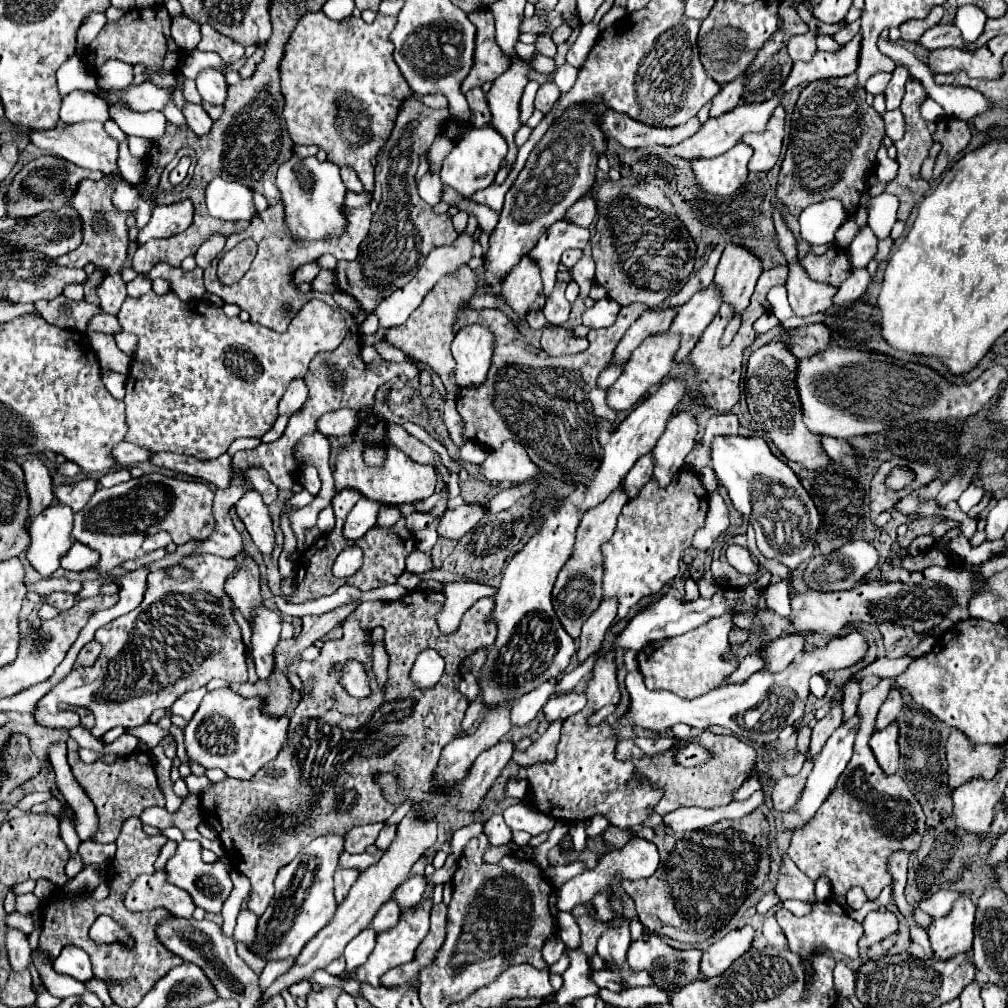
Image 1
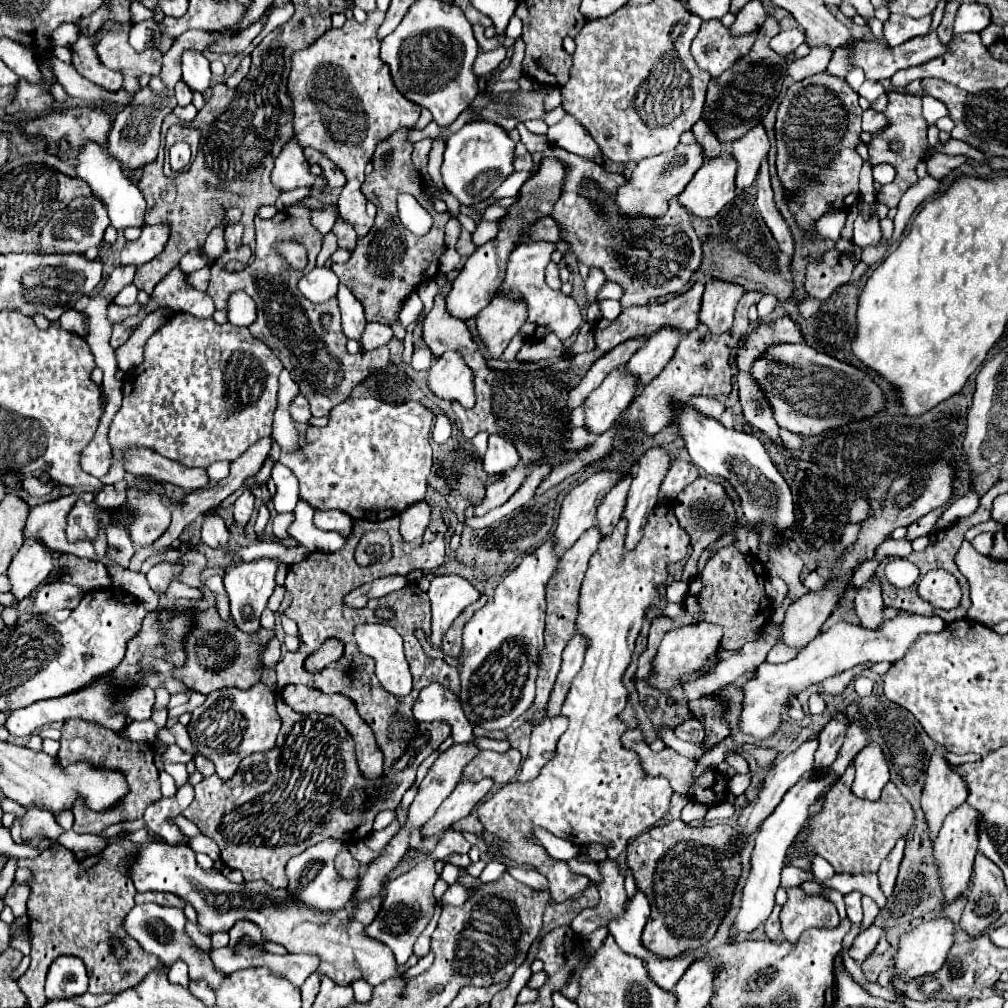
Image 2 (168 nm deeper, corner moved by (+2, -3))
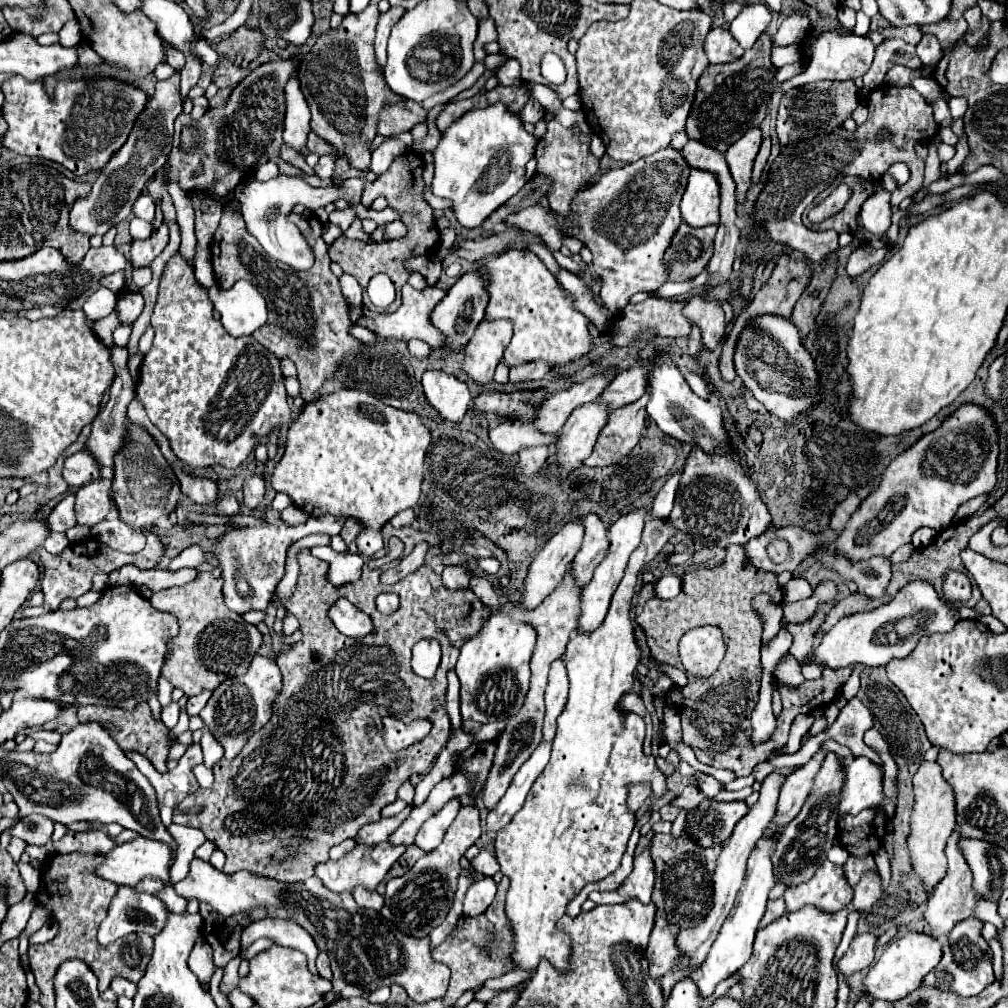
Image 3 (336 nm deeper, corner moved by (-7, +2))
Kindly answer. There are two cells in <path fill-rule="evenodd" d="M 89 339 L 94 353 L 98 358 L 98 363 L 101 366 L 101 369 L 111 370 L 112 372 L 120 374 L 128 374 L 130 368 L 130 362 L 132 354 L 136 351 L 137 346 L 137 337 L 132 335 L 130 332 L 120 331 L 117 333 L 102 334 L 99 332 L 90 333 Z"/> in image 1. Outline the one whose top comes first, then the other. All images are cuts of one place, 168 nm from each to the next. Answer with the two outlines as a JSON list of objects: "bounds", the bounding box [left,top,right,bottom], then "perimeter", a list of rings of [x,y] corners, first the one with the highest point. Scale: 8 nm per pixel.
[{"bounds":[113,331,137,357],"perimeter":[[[120,331],[113,333],[113,339],[121,352],[125,352],[127,356],[132,357],[137,346],[137,337],[135,335],[132,335],[130,332]]]},{"bounds":[89,332,131,374],"perimeter":[[[99,332],[90,333],[89,339],[101,369],[128,374],[131,356],[117,348],[113,335]]]}]

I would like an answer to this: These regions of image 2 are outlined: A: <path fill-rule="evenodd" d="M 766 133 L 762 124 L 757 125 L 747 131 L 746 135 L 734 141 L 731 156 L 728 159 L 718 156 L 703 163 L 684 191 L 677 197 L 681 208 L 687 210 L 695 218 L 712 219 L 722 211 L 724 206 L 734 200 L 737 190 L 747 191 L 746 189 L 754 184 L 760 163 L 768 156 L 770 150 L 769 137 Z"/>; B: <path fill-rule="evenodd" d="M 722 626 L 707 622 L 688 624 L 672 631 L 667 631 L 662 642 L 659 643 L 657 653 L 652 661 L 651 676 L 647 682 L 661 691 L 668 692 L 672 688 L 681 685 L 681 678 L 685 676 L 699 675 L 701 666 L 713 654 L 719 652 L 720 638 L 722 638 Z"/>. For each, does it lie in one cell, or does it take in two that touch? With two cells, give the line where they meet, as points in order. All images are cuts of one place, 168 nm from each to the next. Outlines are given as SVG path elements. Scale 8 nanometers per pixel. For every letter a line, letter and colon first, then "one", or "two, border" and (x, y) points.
A: two, border (731, 155), (736, 166), (734, 186), (737, 189)
B: one

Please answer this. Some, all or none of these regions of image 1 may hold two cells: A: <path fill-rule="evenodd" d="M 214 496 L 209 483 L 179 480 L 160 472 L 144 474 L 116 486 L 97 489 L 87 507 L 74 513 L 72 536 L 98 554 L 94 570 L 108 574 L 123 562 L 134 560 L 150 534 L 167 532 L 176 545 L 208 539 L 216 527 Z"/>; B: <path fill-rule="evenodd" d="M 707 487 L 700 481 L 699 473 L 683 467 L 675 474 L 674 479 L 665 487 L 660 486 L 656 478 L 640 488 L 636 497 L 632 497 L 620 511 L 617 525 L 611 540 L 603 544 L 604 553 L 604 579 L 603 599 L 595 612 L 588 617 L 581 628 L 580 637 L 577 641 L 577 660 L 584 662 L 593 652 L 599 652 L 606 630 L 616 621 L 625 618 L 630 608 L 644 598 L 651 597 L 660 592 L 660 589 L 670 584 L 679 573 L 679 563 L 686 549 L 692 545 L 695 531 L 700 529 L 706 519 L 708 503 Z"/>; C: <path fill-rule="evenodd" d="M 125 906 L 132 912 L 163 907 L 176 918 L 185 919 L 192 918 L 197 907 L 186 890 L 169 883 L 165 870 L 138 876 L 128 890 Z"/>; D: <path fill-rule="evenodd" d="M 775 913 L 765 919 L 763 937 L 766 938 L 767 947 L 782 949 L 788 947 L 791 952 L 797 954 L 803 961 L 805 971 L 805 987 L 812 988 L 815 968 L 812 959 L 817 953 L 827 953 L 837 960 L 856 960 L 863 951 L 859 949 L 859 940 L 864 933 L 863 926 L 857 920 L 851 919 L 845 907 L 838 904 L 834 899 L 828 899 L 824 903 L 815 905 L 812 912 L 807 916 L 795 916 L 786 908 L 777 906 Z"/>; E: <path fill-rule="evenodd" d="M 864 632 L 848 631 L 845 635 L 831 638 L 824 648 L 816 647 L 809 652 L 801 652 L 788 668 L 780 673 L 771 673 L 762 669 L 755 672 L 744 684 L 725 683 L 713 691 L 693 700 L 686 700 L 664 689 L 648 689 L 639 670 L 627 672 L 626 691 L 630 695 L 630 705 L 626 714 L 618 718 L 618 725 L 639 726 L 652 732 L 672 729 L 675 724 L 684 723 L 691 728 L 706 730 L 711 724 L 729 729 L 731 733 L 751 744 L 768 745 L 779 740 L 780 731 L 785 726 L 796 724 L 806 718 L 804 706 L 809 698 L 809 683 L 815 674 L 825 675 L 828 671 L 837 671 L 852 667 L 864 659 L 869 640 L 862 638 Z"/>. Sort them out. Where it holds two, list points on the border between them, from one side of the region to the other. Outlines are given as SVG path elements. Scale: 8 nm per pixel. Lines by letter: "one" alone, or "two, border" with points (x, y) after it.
A: one
B: two, border (603, 599), (611, 596), (616, 599), (615, 621)
C: one
D: two, border (773, 915), (785, 936), (787, 946)
E: one

